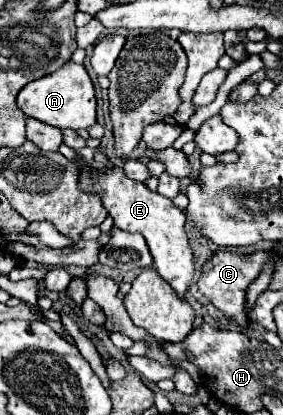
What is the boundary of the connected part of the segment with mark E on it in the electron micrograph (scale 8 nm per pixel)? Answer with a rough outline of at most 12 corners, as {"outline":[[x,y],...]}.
{"outline":[[113,172],[81,188],[119,230],[145,236],[157,272],[185,298],[195,254],[185,212]]}

